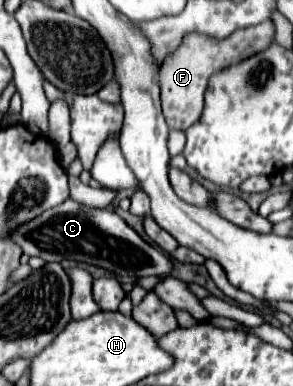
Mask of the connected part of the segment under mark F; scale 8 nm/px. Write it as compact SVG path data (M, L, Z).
M266 20L258 26L242 28L224 40L210 40L210 38L198 36L198 34L186 36L182 46L174 54L168 56L168 60L164 62L164 66L160 70L162 108L164 108L166 124L176 130L186 130L192 124L196 124L202 116L204 92L206 92L210 76L266 50L274 42L274 34L276 34L274 24L270 20Z

